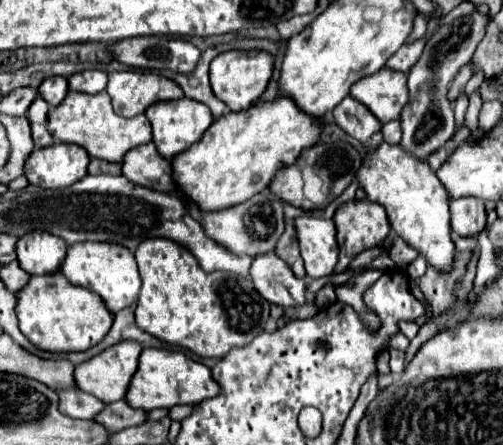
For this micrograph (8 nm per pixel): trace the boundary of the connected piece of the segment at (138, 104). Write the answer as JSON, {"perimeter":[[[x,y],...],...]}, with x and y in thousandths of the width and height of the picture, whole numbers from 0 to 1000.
{"perimeter":[[[227,160],[219,164],[211,204],[239,263],[270,263],[310,227],[366,218],[342,178],[298,160]]]}

